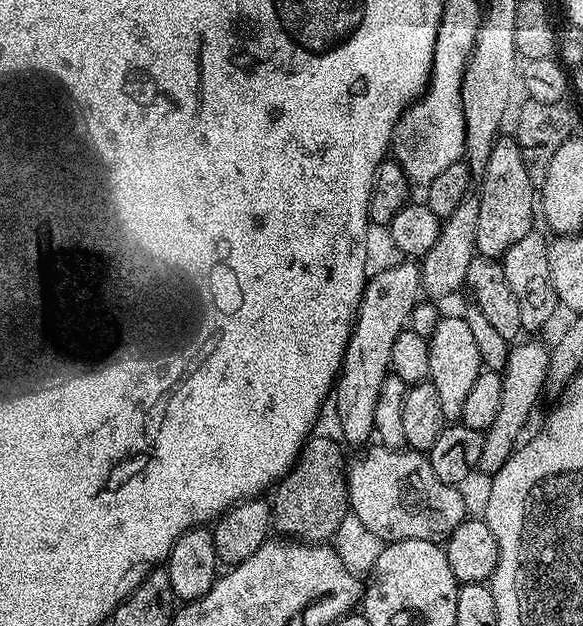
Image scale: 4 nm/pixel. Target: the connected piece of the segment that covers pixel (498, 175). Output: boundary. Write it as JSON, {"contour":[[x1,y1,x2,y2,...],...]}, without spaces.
{"contour":[[514,138,496,140,481,173,483,185,477,188,479,209,477,210,477,246,480,256,501,258,525,234,537,224,537,188,531,183,525,162,521,158,519,143]]}

